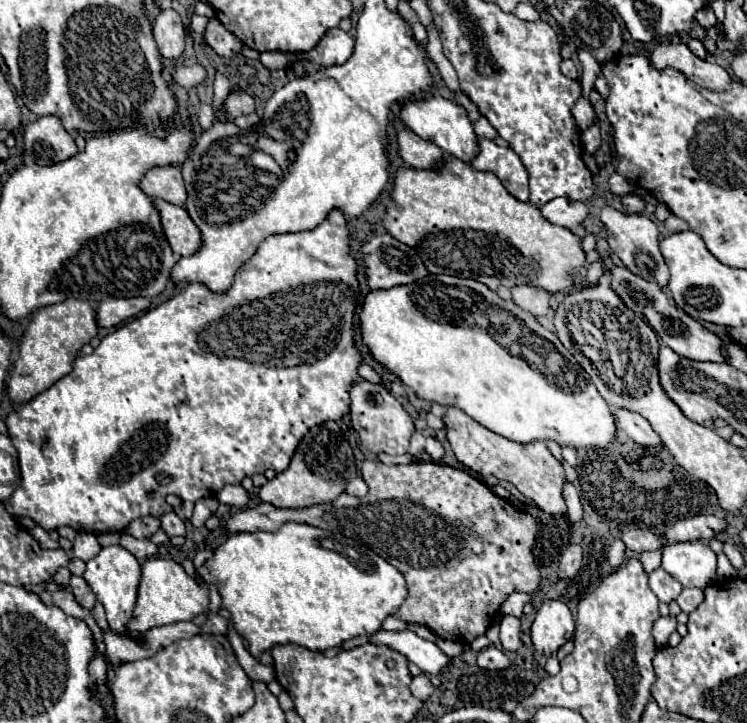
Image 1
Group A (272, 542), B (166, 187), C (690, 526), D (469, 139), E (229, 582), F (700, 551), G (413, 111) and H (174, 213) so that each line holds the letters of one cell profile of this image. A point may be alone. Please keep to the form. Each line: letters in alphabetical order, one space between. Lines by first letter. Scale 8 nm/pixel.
A E
B
C
D G
F
H

